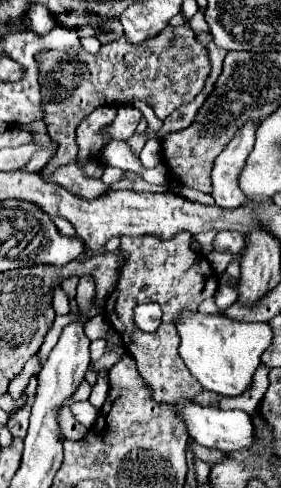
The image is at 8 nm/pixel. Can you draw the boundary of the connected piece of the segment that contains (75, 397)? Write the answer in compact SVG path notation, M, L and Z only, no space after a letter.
M84 379L81 382L81 385L77 388L77 391L73 393L67 401L65 401L65 406L71 405L71 403L74 403L75 401L85 401L88 400L89 396L91 394L91 386L89 383Z

